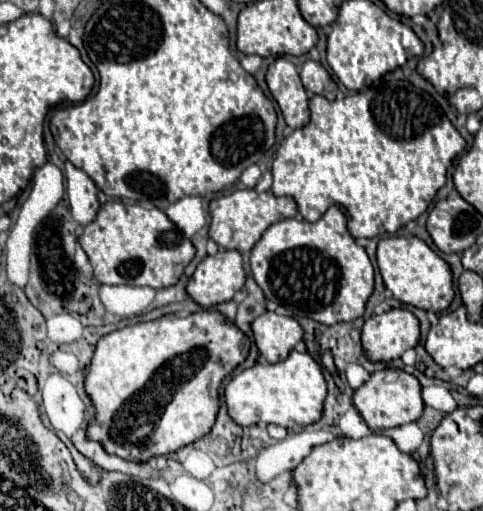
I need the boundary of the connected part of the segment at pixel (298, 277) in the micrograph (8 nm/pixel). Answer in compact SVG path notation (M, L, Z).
M336 205L314 223L292 217L268 227L250 251L250 265L254 281L268 301L282 305L294 317L308 317L324 325L362 317L374 289L374 267L348 233L346 217Z

